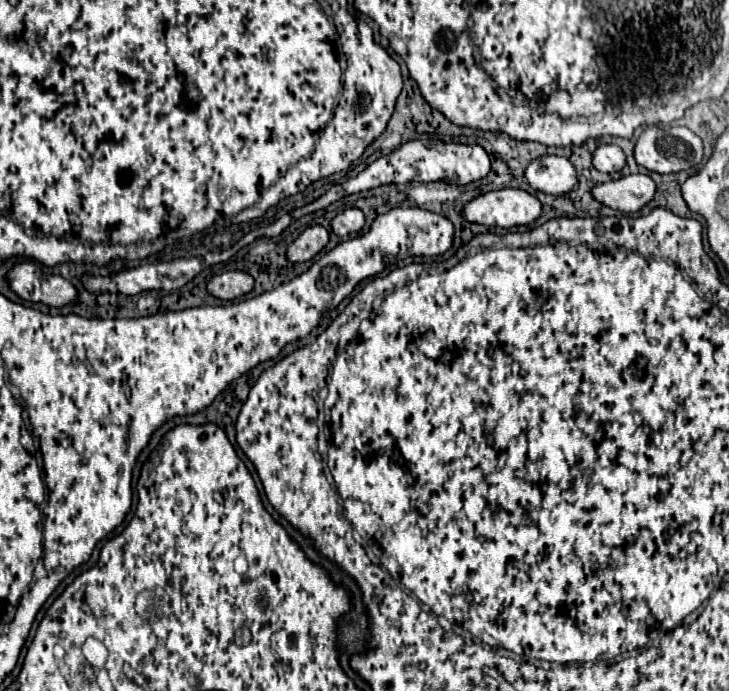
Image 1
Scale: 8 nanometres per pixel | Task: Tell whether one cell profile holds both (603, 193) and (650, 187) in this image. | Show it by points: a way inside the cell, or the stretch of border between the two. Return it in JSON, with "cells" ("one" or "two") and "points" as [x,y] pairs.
{"cells":"one","points":[[626,187]]}

